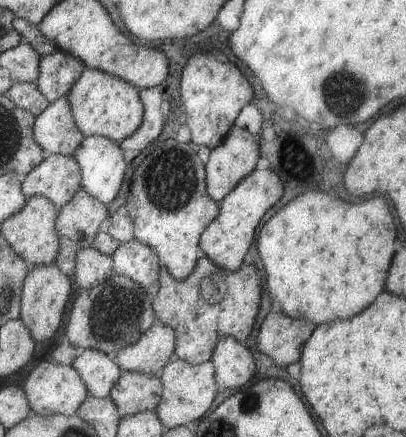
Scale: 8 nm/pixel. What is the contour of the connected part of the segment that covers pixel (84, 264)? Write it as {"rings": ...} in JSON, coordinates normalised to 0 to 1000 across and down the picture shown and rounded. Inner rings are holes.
{"rings":[[[232,568],[190,570],[177,645],[190,664],[217,664],[278,625],[273,584],[254,584]]]}

